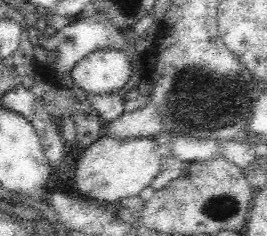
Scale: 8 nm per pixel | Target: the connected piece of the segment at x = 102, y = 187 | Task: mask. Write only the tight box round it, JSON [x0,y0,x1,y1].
[73,136,164,204]

